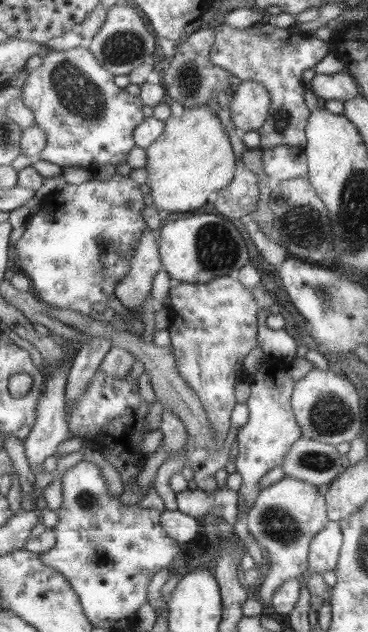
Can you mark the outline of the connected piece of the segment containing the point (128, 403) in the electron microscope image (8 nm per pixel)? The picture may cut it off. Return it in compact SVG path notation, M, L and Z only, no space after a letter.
M99 371L88 387L86 395L78 404L71 406L71 429L76 436L91 441L94 450L102 453L112 466L120 473L125 486L136 482L145 465L140 453L140 444L150 431L147 425L147 415L153 404L146 404L138 389L138 379L128 372L122 379L113 379L112 375Z

